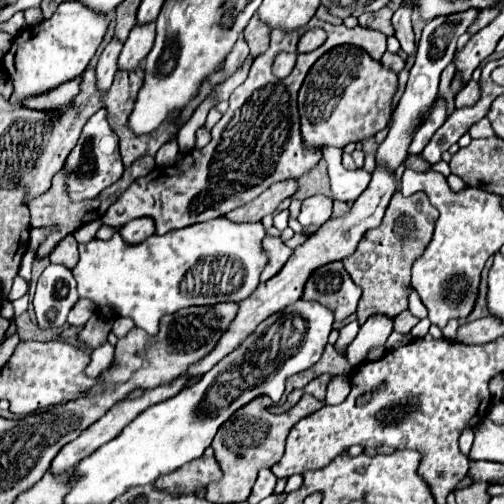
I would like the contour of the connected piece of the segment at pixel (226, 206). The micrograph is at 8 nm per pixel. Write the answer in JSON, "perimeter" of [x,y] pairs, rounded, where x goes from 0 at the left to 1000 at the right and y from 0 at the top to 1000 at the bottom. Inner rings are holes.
{"perimeter":[[[621,36],[609,56],[593,56],[589,63],[538,63],[538,91],[530,103],[510,111],[498,127],[490,159],[470,171],[454,194],[454,218],[442,234],[423,250],[423,274],[403,298],[379,298],[367,310],[367,325],[355,329],[312,329],[284,353],[272,353],[240,393],[208,421],[204,444],[240,448],[256,437],[300,429],[312,444],[312,464],[327,464],[347,452],[367,452],[391,440],[411,440],[435,433],[478,405],[498,401],[514,385],[522,385],[534,369],[605,349],[617,333],[637,317],[637,298],[605,298],[593,266],[593,226],[589,226],[589,183],[601,167],[605,147],[625,127],[625,119],[645,107],[653,95],[673,87],[700,87],[732,103],[744,119],[756,119],[768,99],[768,71],[756,63],[740,63],[736,56],[688,56],[641,44]],[[641,56],[649,63],[649,79],[641,91],[613,107],[589,103],[593,75],[617,60]],[[554,103],[585,103],[589,127],[581,143],[554,159],[538,147],[538,127],[546,107]]]}

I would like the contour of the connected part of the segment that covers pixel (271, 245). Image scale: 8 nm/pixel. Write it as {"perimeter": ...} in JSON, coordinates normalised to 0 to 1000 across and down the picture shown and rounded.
{"perimeter":[[[542,468],[522,472],[522,500],[530,504],[534,520],[530,520],[526,536],[518,540],[518,560],[546,548],[562,532],[562,524],[573,516],[573,508],[581,504],[581,496],[573,488],[565,488],[565,480],[558,472],[542,472]]]}

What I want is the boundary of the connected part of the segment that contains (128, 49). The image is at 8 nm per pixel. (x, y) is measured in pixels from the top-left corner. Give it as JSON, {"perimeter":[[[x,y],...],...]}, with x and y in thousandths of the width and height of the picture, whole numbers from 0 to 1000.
{"perimeter":[[[308,48],[268,52],[268,60],[260,60],[260,71],[244,87],[236,111],[236,139],[252,139],[252,143],[268,139],[296,107],[304,79],[308,79]]]}

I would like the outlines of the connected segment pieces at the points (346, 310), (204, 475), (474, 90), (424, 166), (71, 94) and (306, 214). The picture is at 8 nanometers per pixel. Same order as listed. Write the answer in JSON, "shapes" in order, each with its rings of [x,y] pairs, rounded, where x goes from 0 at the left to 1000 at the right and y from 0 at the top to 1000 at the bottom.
{"shapes":[[[[653,520],[613,548],[597,591],[637,599],[665,623],[665,635],[677,639],[704,619],[716,571],[700,563],[681,520]]],[[[415,885],[399,909],[375,917],[367,929],[355,929],[351,937],[339,937],[335,944],[323,944],[304,964],[343,984],[367,984],[367,980],[387,980],[391,972],[407,968],[427,952],[438,952],[438,944],[442,933],[423,905],[423,889]]],[[[933,159],[929,167],[917,175],[915,183],[903,194],[903,210],[927,210],[927,206],[942,206],[950,194],[950,165]]],[[[812,306],[812,310],[808,310],[804,329],[808,329],[808,333],[819,333],[823,341],[851,341],[851,337],[855,337],[855,325],[843,321],[835,310],[823,310],[823,306]]],[[[149,155],[133,167],[121,167],[117,175],[101,179],[101,183],[89,183],[81,190],[69,190],[69,194],[58,194],[50,202],[50,210],[58,214],[69,214],[69,218],[97,218],[97,214],[113,214],[121,206],[133,206],[137,198],[145,198],[157,183],[157,163],[161,155]]],[[[617,389],[601,397],[601,413],[593,425],[593,440],[601,448],[613,448],[617,456],[629,456],[637,444],[645,444],[657,433],[657,393],[653,389]]]]}

